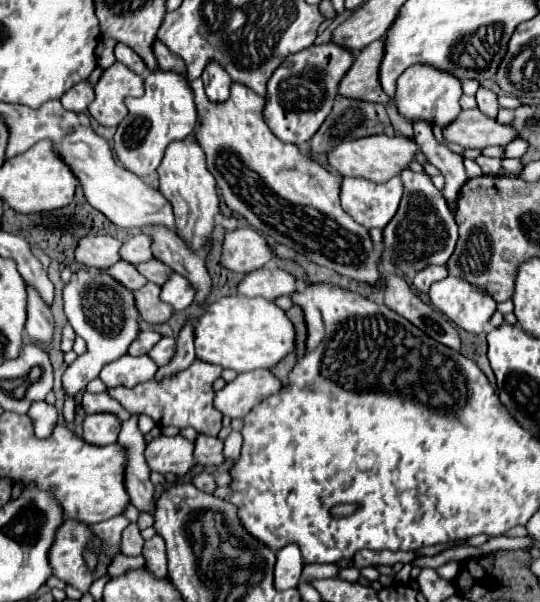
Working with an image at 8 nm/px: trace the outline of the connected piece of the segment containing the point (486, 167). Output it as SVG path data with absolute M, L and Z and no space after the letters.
M477 157L477 163L483 167L481 171L485 175L497 175L497 171L501 169L501 159L491 159L491 157Z

